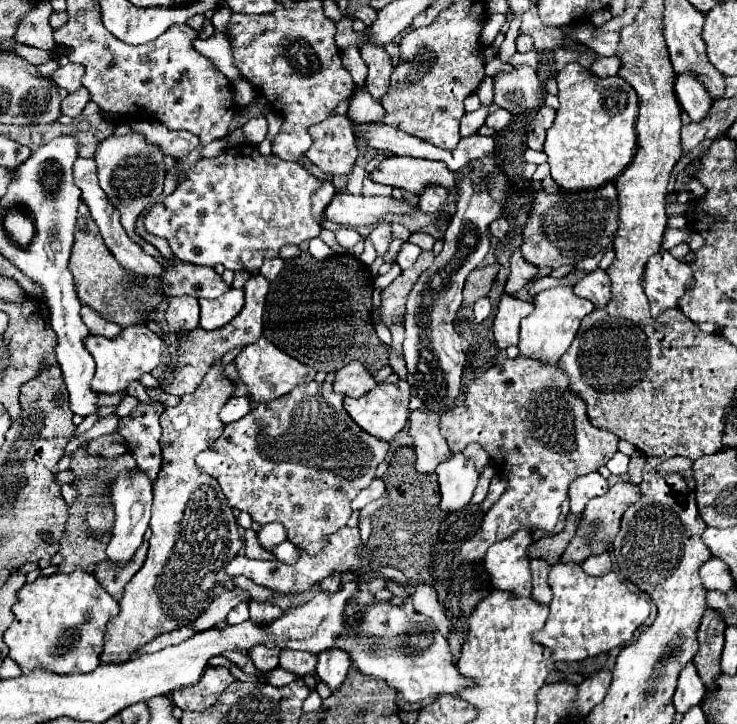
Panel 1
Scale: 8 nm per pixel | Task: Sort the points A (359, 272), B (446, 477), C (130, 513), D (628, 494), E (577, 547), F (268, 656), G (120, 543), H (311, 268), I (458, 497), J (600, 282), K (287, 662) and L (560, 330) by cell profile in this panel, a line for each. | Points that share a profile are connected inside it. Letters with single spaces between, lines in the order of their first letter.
A H
B I
C G
D E
F
J
K
L

